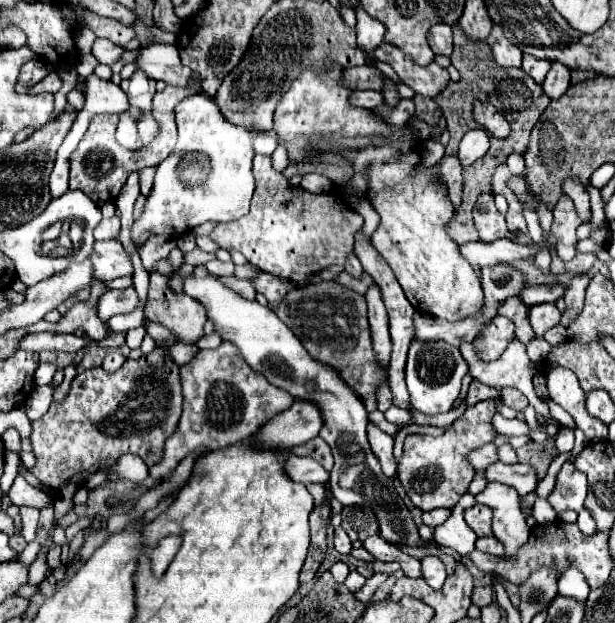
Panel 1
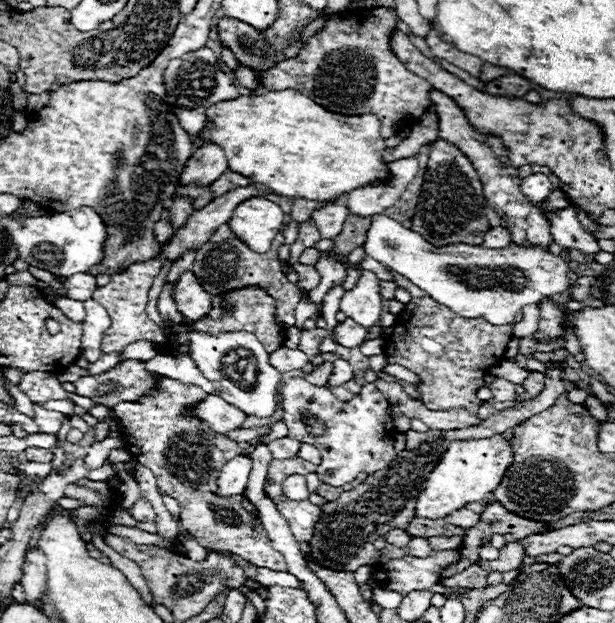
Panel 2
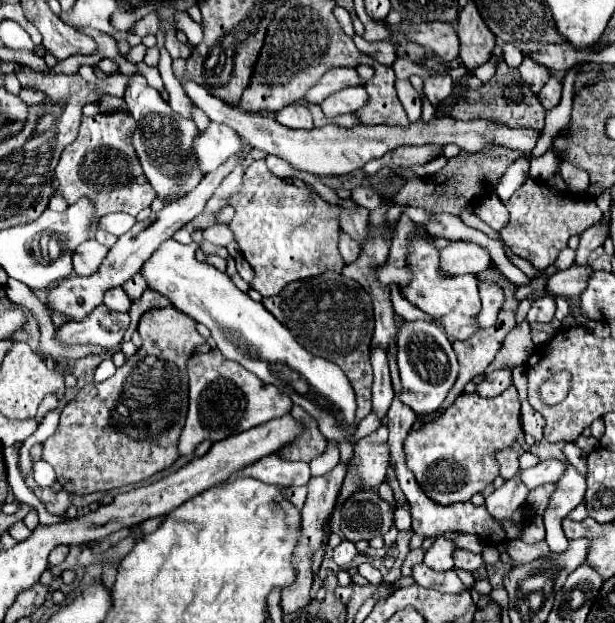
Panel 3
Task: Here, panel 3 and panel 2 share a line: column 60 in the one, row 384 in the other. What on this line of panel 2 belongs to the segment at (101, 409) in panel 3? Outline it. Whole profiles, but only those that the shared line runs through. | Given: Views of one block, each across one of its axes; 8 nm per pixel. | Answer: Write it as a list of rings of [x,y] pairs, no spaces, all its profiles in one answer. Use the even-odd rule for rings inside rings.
[[[390,270],[390,274],[398,286],[404,286],[412,294],[412,300],[398,314],[394,334],[386,340],[386,360],[390,364],[404,366],[420,378],[414,388],[418,390],[418,400],[428,408],[448,410],[462,406],[476,412],[482,406],[476,390],[484,386],[482,378],[486,370],[504,358],[508,342],[512,340],[512,328],[508,328],[508,324],[488,324],[484,318],[456,316],[450,308],[434,302],[428,292],[420,290],[408,278],[402,278],[394,270]]]

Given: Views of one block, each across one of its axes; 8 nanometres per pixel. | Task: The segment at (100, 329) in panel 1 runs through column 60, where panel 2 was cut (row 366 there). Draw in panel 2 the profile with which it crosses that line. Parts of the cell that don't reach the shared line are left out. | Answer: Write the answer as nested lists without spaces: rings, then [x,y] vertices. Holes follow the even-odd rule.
[[[324,362],[322,366],[318,366],[312,372],[308,372],[304,378],[308,378],[308,382],[312,382],[316,386],[326,386],[326,380],[328,380],[330,372],[332,372],[332,364],[330,362]]]

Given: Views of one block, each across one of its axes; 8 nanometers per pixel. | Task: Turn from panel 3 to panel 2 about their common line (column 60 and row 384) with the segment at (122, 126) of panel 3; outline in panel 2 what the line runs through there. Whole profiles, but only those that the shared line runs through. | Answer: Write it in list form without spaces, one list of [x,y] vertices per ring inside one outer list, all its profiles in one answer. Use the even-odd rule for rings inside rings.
[[[158,378],[156,388],[152,388],[148,394],[144,394],[140,400],[136,402],[120,402],[116,404],[112,410],[116,414],[116,418],[120,418],[122,422],[122,438],[124,438],[124,448],[130,450],[132,456],[138,458],[138,462],[146,468],[152,470],[152,474],[156,476],[158,482],[158,492],[172,496],[180,502],[182,506],[182,526],[204,546],[210,550],[218,550],[218,552],[232,552],[244,560],[248,560],[250,564],[262,566],[262,568],[270,568],[270,570],[278,570],[278,572],[286,572],[286,562],[284,556],[276,550],[272,550],[272,546],[268,546],[268,538],[266,532],[262,528],[262,524],[254,518],[256,510],[254,506],[244,498],[244,496],[230,496],[230,498],[220,498],[218,492],[218,472],[222,470],[224,462],[232,460],[236,454],[240,454],[242,450],[238,448],[238,444],[234,440],[230,440],[224,434],[214,432],[206,422],[192,418],[190,414],[184,414],[186,408],[192,408],[196,404],[200,404],[206,398],[206,392],[200,386],[194,384],[182,384],[178,380],[172,378]]]

